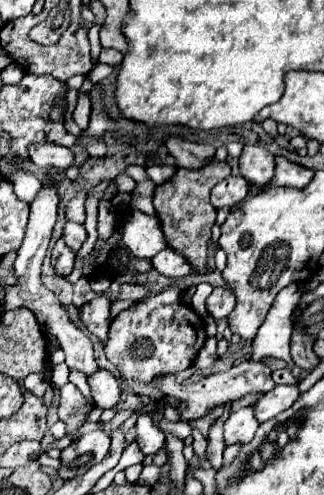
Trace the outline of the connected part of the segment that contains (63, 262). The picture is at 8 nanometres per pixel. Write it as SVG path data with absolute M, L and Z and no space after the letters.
M59 238L57 244L55 244L55 252L53 252L53 266L55 266L55 272L59 276L69 276L71 270L73 270L73 262L75 262L75 252L71 252L71 248L67 248L65 240Z

